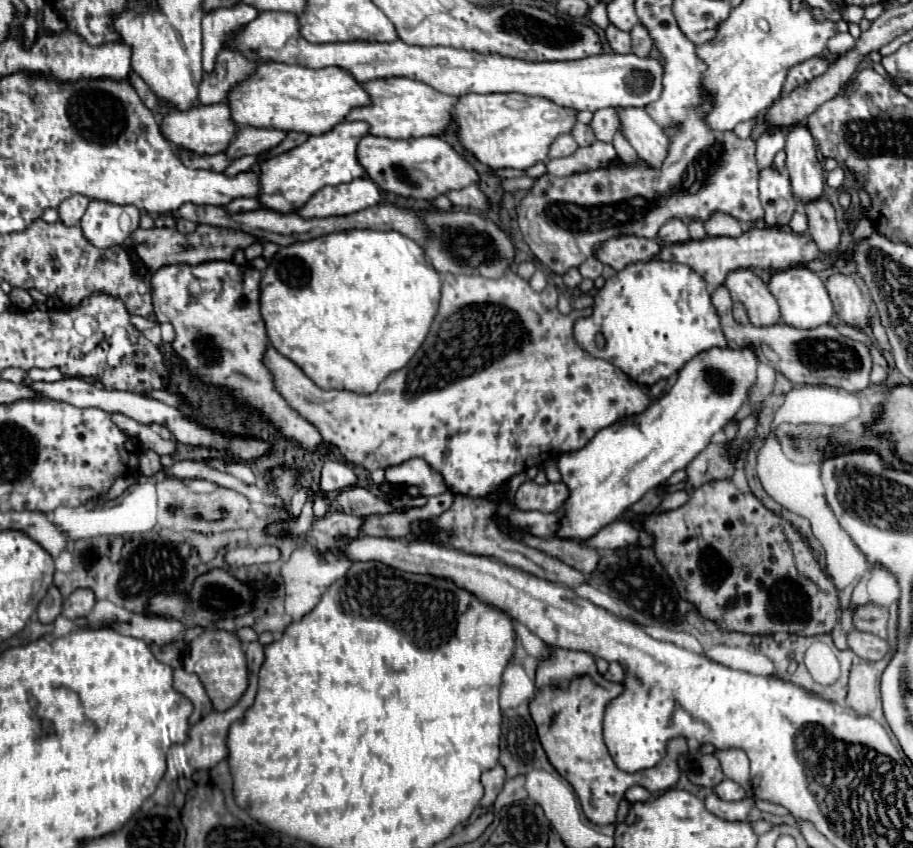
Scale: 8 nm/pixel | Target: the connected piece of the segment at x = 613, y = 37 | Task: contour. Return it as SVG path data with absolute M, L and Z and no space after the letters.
M609 25L605 33L613 51L631 51L631 37L627 31L621 31L615 25Z

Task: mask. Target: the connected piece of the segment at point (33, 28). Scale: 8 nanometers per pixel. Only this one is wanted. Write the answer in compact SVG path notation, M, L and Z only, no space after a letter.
M27 11L27 15L25 15L23 29L25 29L26 37L24 49L29 50L33 44L33 37L35 37L35 33L37 33L37 29L39 29L39 21L37 21L37 17L35 17L31 11Z

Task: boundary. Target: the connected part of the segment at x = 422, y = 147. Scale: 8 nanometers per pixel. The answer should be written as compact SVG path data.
M367 135L365 139L361 139L357 155L367 175L375 183L383 191L395 193L399 197L433 201L435 197L445 195L447 191L457 191L473 183L479 183L479 173L473 169L473 165L467 163L463 155L459 155L441 137L417 137L417 139L393 141L385 137Z

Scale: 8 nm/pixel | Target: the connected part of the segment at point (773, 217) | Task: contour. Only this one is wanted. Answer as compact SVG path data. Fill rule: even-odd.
M765 167L759 173L759 195L765 209L765 221L773 227L787 227L793 211L797 209L797 197L791 189L787 171Z

